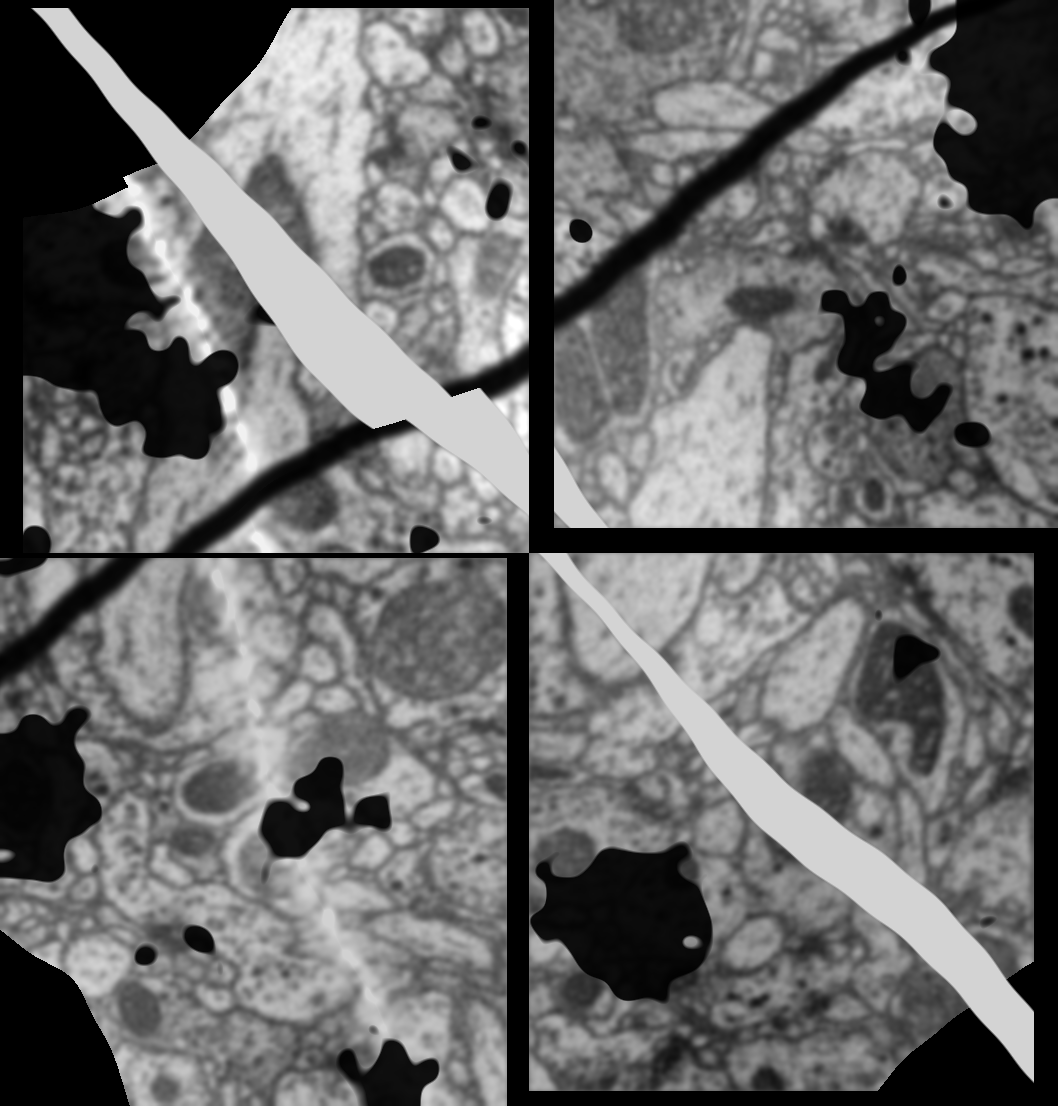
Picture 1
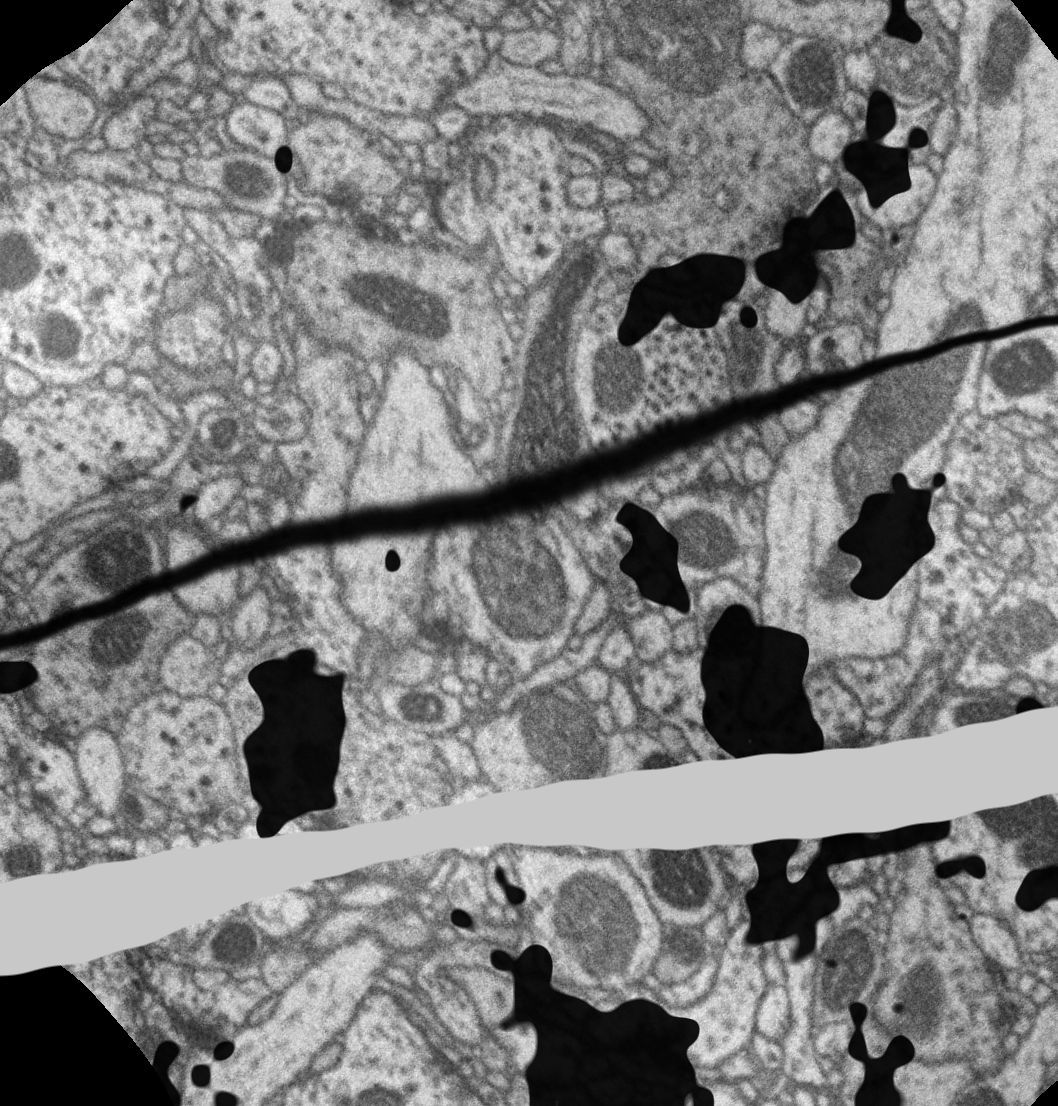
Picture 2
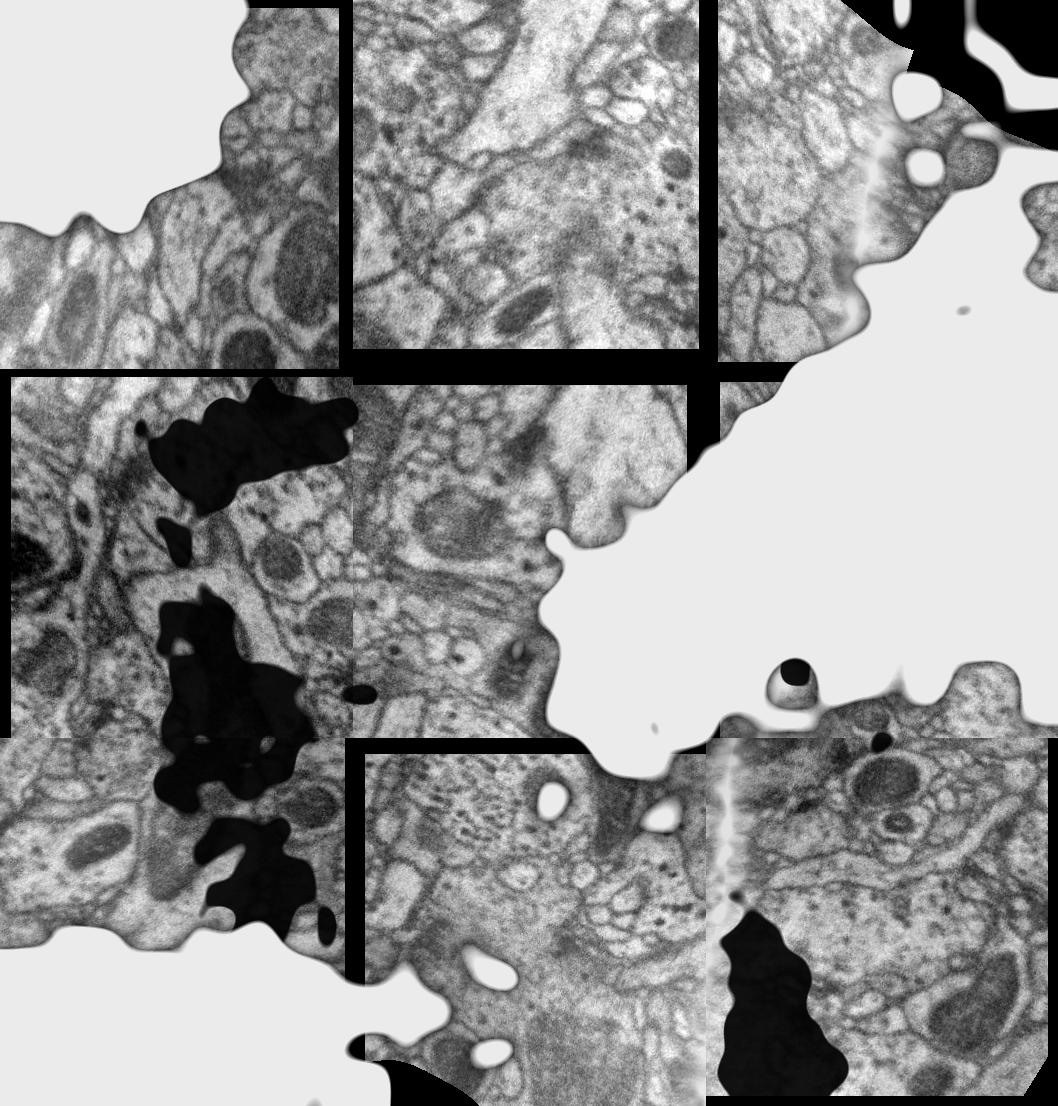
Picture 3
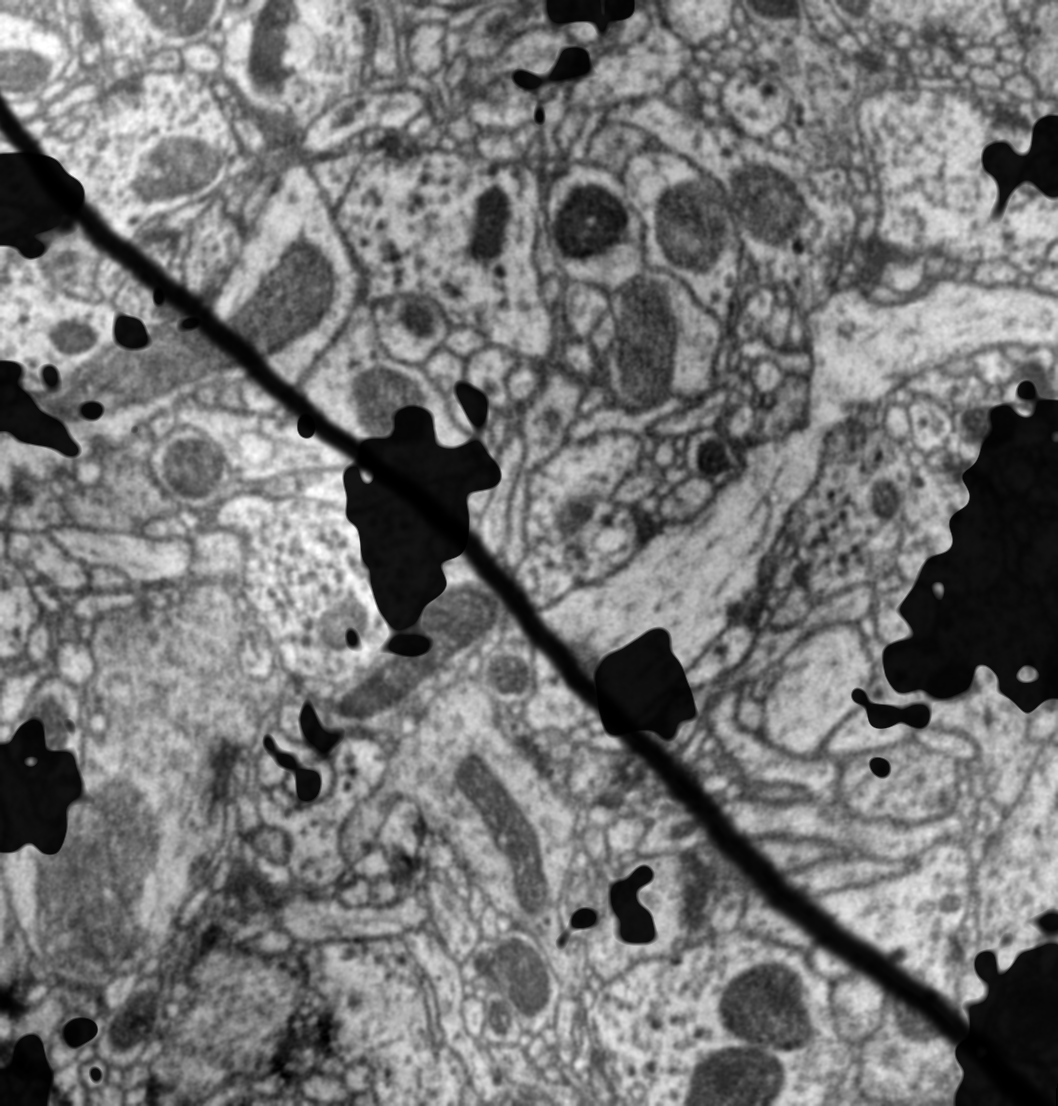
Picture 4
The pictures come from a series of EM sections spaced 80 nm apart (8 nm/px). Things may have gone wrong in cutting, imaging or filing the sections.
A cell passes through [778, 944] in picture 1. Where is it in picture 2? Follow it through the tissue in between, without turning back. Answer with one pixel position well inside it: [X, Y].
[100, 767]

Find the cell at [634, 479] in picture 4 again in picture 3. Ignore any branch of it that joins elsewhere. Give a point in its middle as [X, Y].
[467, 452]

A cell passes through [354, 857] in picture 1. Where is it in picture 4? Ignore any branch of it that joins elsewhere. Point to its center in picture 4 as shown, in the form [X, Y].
[751, 316]

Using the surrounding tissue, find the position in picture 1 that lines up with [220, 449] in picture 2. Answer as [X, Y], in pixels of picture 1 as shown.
[874, 503]

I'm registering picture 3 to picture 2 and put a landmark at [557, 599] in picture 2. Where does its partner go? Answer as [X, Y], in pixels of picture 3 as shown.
[412, 532]

